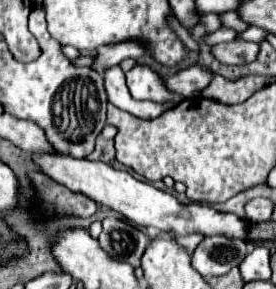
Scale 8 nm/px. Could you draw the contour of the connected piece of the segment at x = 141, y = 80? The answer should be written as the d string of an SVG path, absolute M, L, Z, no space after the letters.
M137 65L131 71L127 71L127 87L137 101L169 101L179 97L175 93L165 93L161 89L161 81L157 81L157 73L153 73L145 65Z

